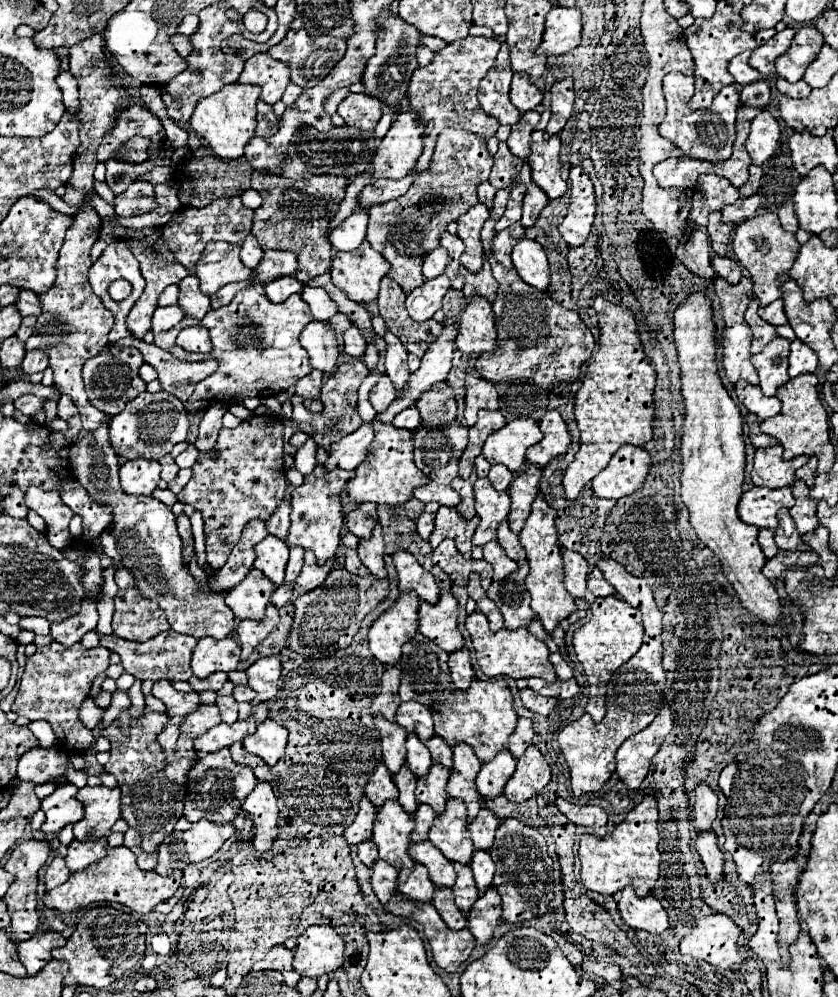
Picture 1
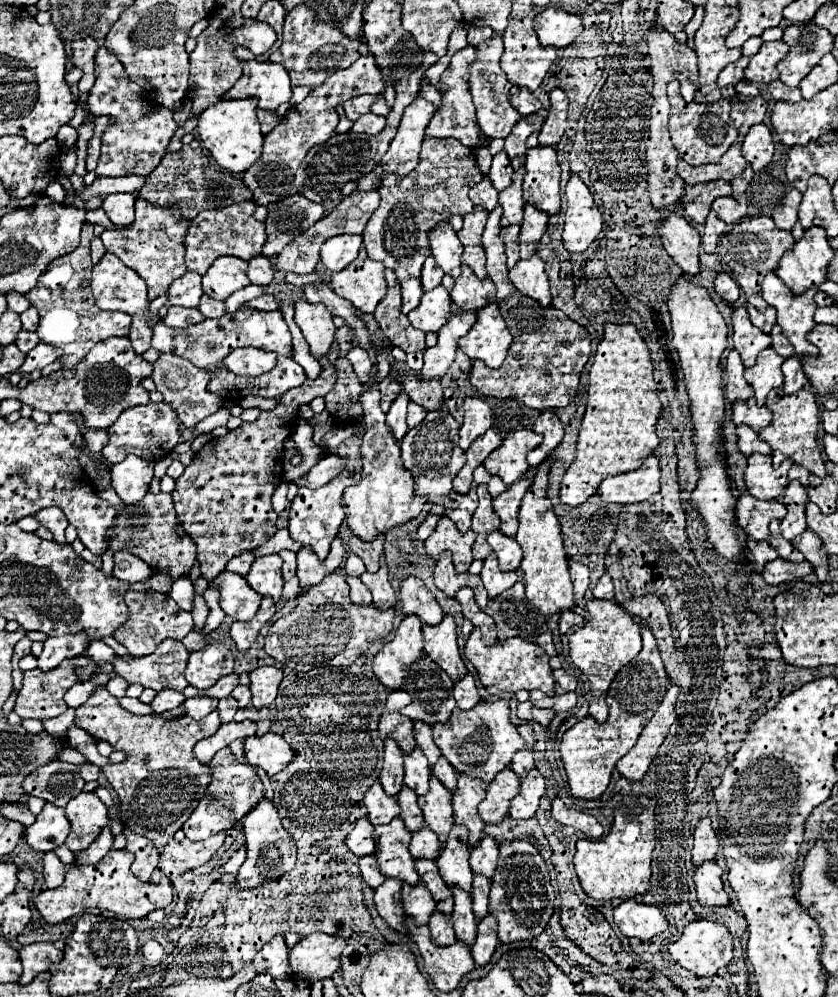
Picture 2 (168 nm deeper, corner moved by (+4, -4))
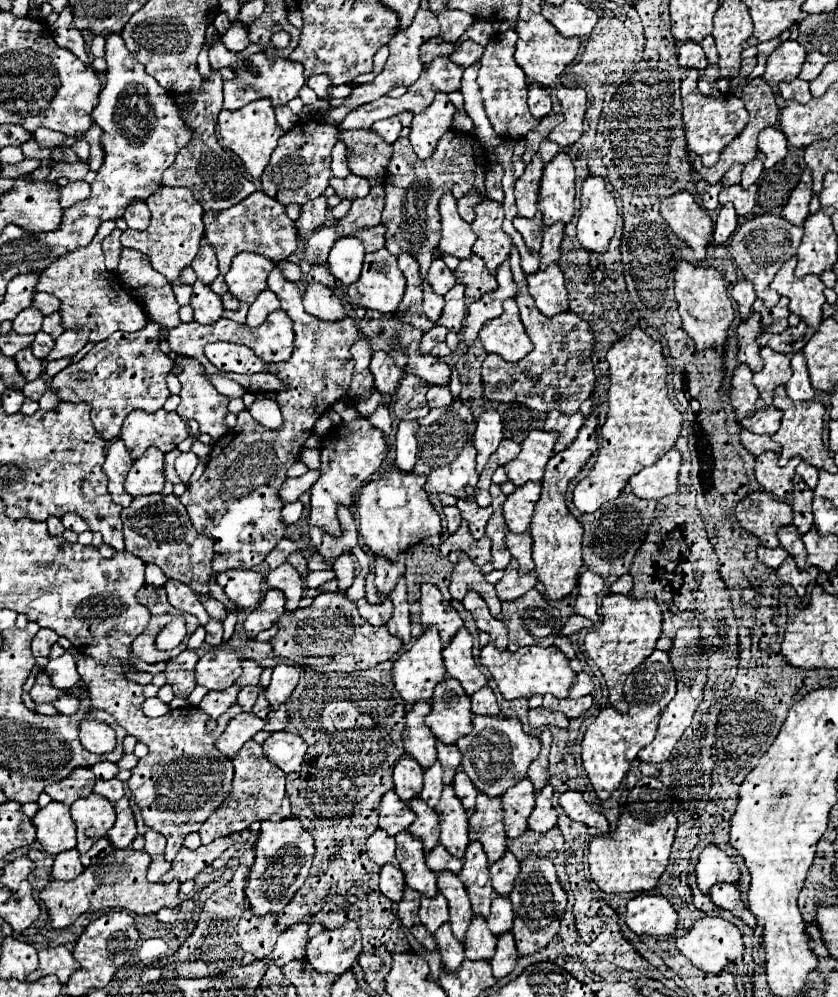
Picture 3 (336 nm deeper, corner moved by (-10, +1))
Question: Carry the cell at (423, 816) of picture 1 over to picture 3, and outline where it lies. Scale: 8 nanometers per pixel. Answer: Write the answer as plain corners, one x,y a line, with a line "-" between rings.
441,844
435,848
435,852
431,850
429,852
429,856
427,856
427,868
431,870
431,872
445,872
445,870
449,870
449,872
455,872
455,874
459,874
459,870
463,868
461,866
461,860
457,860
455,856
451,856

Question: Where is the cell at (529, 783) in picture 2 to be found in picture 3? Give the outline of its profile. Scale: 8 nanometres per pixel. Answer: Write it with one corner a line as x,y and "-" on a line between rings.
545,786
541,792
537,792
535,810
529,816
529,828
535,832
549,832
557,824
557,810
551,804
553,786

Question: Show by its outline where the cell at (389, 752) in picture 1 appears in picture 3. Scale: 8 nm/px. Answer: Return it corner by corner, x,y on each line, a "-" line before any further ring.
411,756
399,758
393,770
393,780
395,780
395,794
399,800
409,802
419,796
423,788
423,768
411,760

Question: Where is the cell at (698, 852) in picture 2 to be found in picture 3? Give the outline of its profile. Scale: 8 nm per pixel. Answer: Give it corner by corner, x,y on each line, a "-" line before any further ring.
709,844
695,866
695,876
697,876
697,886
703,894
709,894
711,888
719,882
729,882
737,884
741,878
739,868
735,866
733,858
729,858
723,850
719,850
715,844

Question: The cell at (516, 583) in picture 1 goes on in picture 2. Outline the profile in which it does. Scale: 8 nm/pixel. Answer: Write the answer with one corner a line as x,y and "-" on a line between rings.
521,581
513,589
507,589
495,599
489,599
485,613
495,619
499,641
509,637
535,641
537,635
547,631
547,619
539,611
531,613

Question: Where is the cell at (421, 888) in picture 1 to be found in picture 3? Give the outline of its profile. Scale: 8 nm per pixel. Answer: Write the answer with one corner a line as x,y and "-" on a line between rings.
439,894
435,898
421,898
421,908
419,908
419,918
423,926
435,934
435,930
449,922
449,912
447,912
447,900

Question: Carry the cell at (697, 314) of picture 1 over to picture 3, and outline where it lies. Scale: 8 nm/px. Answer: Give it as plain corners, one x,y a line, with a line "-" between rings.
677,260
675,298
679,304
679,314
683,318
683,330
693,338
697,350
723,348
727,342
727,330
733,322
733,306
721,272
717,268
701,268
693,266
687,260

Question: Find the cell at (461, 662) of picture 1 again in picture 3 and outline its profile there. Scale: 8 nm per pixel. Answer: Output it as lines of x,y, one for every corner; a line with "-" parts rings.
489,686
481,688
479,692
475,692
471,696
471,702
473,702
473,714
483,714
483,716
499,716
499,706
497,706
497,700
495,700
495,694
491,692

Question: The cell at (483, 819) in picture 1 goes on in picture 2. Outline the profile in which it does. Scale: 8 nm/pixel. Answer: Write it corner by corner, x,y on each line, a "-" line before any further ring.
485,835
479,845
471,847
471,869
473,873
481,873
485,877
493,877
493,871
497,867
497,857
499,857
499,845
493,841
493,837

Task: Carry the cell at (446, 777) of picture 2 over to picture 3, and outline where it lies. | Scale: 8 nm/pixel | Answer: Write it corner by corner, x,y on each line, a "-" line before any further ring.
461,770
455,774
455,780
453,780
453,788
455,788
455,794
457,798
461,800
463,808
467,810
467,816
473,816
475,812
475,798
477,798
477,788
471,784
469,776
463,774

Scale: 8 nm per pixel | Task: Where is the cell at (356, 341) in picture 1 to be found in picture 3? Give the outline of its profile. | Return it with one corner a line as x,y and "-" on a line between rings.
373,352
371,358
371,372
375,376
375,388
381,394
395,394
403,372
395,366
393,358
387,352

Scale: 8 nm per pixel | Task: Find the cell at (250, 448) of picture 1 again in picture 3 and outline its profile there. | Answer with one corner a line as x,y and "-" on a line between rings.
279,268
269,274
269,290
277,294
281,310
285,310
293,320
295,348
289,360
283,364
265,364
249,348
229,342
207,344
205,348
205,356
221,372
271,372
287,386
287,390
281,390
275,398
283,414
283,424
277,430
269,430
255,422
249,412
239,412
237,426
229,430
231,434
213,446
211,458
201,478
189,484
185,494
179,498
187,508
187,514
197,532
205,534
215,544
215,572
223,572
227,568
255,568
279,544
285,534
285,524
281,522
283,504
279,500
279,486
287,478
285,472
297,462
303,442
313,434
317,418
321,418
331,408
331,404
347,394
353,378
355,362
349,348
359,338
355,320
343,316
343,320
325,322
307,314
303,310
301,292
293,282
281,276

